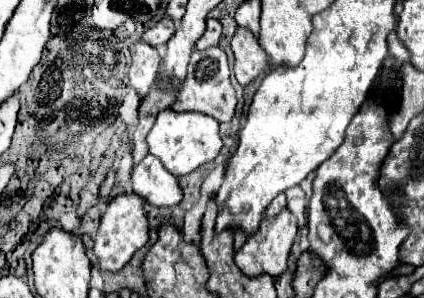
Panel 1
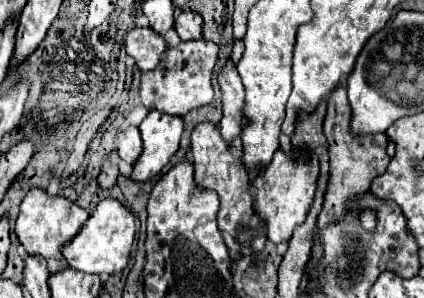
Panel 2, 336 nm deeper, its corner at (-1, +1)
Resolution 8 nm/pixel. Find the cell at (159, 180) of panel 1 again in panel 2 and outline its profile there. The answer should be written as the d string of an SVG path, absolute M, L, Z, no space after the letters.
M127 127L125 131L117 133L117 151L119 157L127 163L135 163L141 151L141 135L137 127Z

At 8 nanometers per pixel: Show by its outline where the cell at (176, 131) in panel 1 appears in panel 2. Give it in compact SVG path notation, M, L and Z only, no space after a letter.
M149 111L149 115L139 125L139 131L143 139L143 151L133 165L129 179L149 181L151 177L161 173L161 169L169 163L171 155L179 149L183 121L181 117Z

